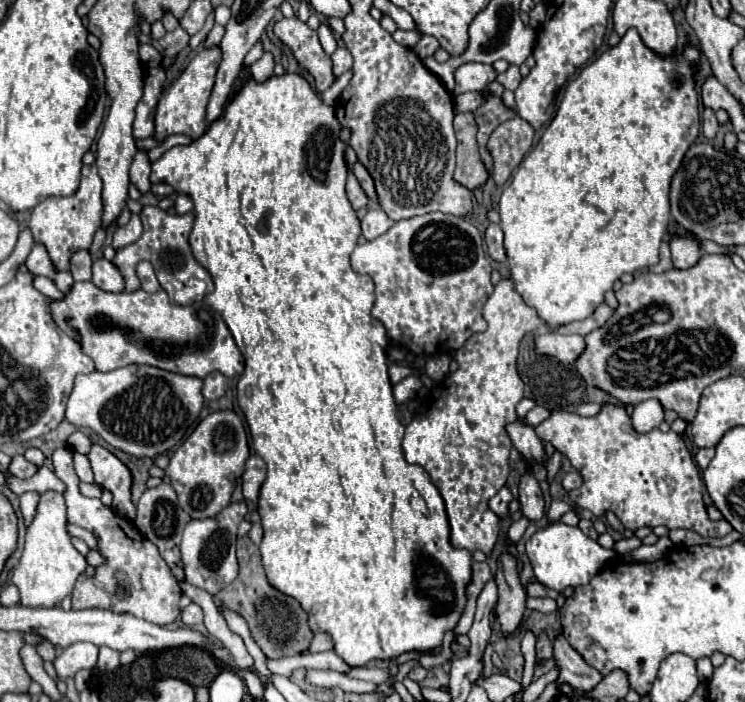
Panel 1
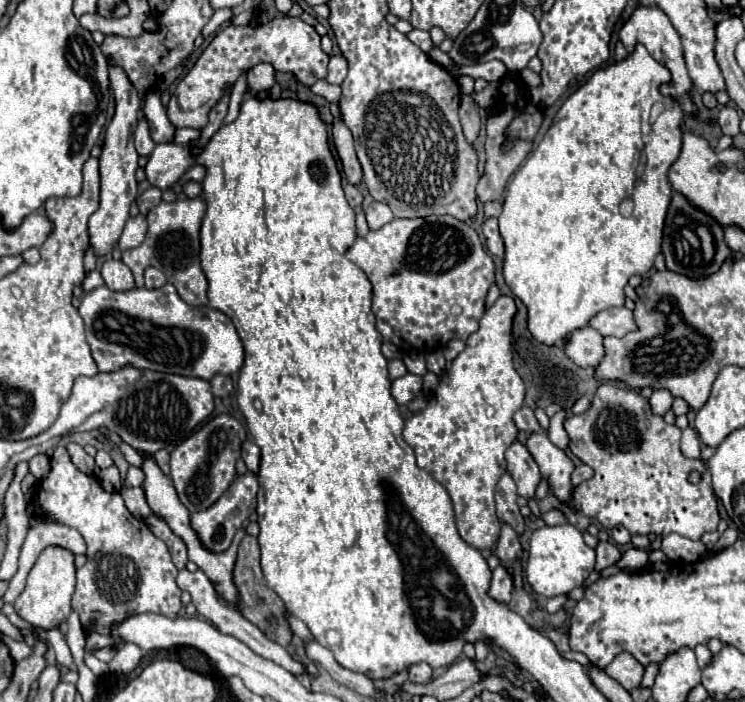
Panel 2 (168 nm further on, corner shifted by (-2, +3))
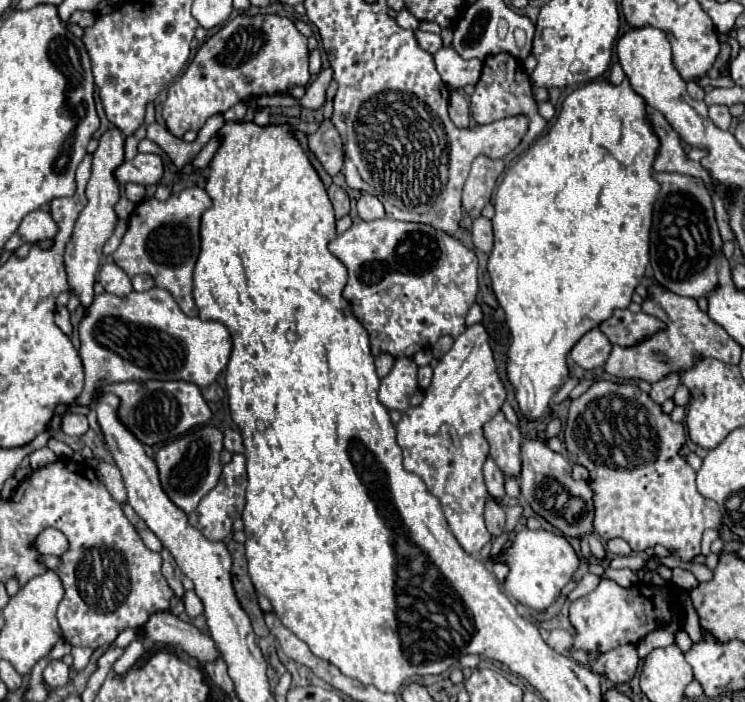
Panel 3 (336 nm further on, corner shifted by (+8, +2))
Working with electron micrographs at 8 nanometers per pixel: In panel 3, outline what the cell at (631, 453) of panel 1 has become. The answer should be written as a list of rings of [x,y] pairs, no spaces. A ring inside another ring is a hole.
[[[609,380],[593,382],[585,394],[571,402],[563,442],[569,452],[569,460],[585,466],[591,474],[589,486],[593,490],[595,506],[593,528],[603,542],[619,536],[627,540],[633,550],[645,550],[661,544],[673,550],[673,554],[683,562],[689,562],[699,554],[703,530],[717,530],[721,526],[717,502],[699,494],[695,486],[695,470],[677,454],[685,442],[683,424],[671,422],[671,418],[661,412],[661,406],[635,384],[617,384]]]

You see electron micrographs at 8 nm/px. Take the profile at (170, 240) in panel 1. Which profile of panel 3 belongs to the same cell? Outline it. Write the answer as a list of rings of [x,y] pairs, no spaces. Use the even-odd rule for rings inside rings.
[[[199,186],[185,188],[165,202],[155,198],[145,200],[137,204],[129,218],[127,234],[121,240],[121,246],[113,252],[115,264],[125,270],[129,278],[149,274],[159,288],[165,288],[173,294],[181,310],[189,316],[197,316],[197,306],[193,302],[193,266],[199,254],[199,220],[209,206],[211,198]]]

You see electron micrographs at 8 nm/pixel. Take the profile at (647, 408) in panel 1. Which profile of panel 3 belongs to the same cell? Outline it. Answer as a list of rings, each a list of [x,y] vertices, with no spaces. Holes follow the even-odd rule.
[[[671,374],[669,378],[663,378],[663,380],[659,380],[659,382],[655,382],[653,386],[651,386],[651,390],[649,390],[649,396],[651,396],[651,400],[653,402],[657,402],[657,404],[663,404],[667,398],[671,398],[673,396],[673,392],[675,392],[675,388],[679,386],[679,376],[677,374]]]

